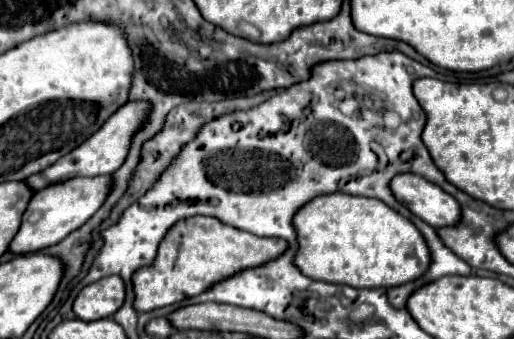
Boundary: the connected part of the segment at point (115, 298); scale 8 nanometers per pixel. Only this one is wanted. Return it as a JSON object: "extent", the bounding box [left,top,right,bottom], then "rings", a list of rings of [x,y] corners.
{"extent":[74,275,124,321],"rings":[[[118,275],[104,277],[78,293],[74,301],[74,313],[84,321],[106,319],[124,305],[124,299],[124,281]]]}

